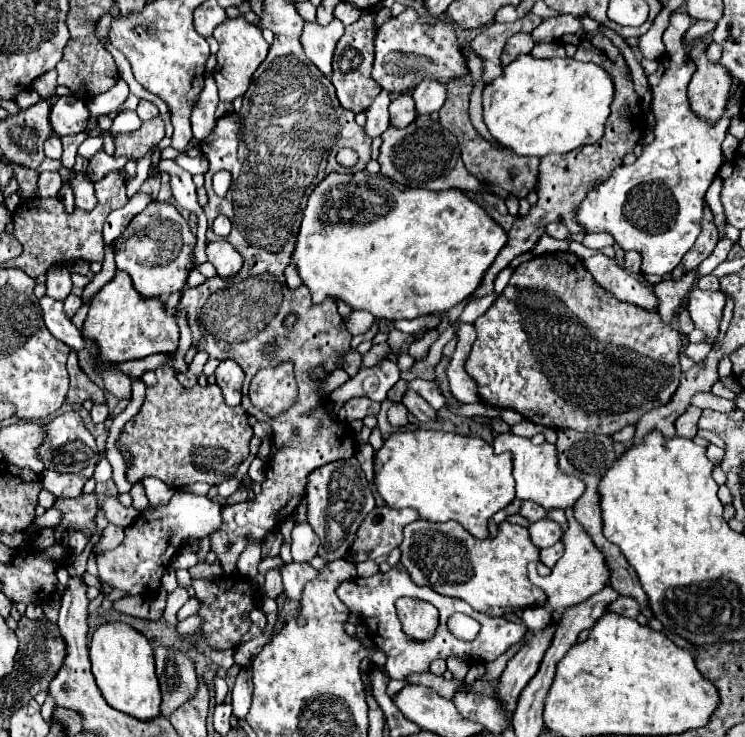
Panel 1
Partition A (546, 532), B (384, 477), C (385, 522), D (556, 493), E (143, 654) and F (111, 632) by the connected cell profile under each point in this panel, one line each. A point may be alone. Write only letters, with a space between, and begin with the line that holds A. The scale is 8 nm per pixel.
A
B
C
D
E F

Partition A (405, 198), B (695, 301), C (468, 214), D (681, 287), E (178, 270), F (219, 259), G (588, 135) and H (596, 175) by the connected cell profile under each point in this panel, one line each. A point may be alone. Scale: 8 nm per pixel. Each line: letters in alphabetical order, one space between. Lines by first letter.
A C
B
D
E
F
G
H

